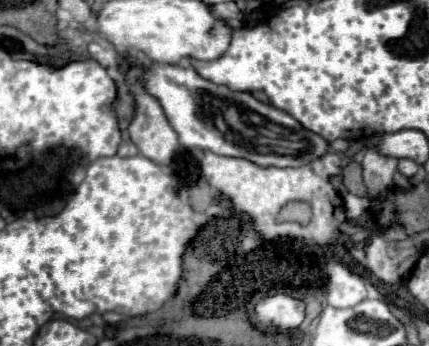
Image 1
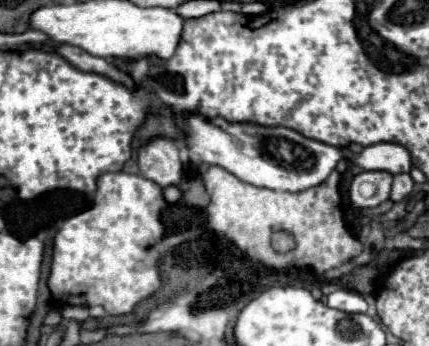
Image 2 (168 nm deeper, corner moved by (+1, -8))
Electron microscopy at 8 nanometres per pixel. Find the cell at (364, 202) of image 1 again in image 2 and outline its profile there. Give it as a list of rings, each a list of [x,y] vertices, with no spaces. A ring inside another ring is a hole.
[[[361,172],[351,182],[353,208],[373,208],[389,200],[393,176],[389,172]]]

